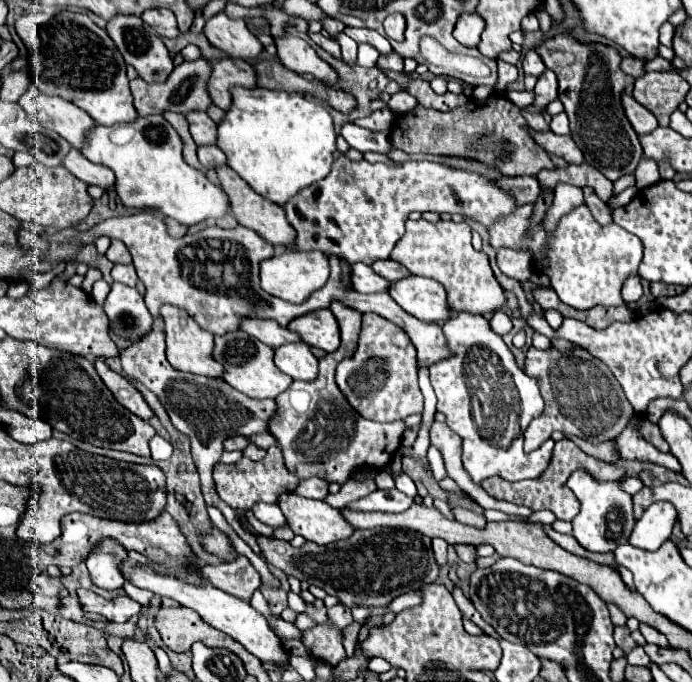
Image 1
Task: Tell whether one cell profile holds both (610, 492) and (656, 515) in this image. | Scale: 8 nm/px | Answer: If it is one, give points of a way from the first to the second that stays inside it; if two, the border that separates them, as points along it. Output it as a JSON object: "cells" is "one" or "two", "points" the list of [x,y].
{"cells":"two","points":[[628,545],[630,535],[632,534],[632,531],[634,530],[634,525],[636,524],[636,520]]}

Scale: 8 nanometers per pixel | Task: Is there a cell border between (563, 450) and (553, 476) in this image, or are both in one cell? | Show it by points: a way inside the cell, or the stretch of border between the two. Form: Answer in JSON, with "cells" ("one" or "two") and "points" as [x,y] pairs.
{"cells":"one","points":[[555,463]]}

